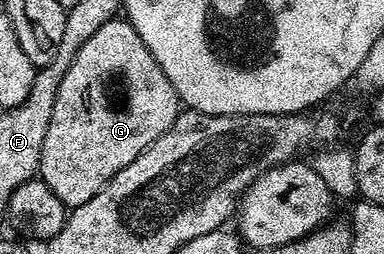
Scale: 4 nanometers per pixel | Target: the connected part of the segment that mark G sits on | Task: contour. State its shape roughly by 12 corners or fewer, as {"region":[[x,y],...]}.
{"region":[[126,19],[57,87],[38,176],[89,203],[179,118]]}

